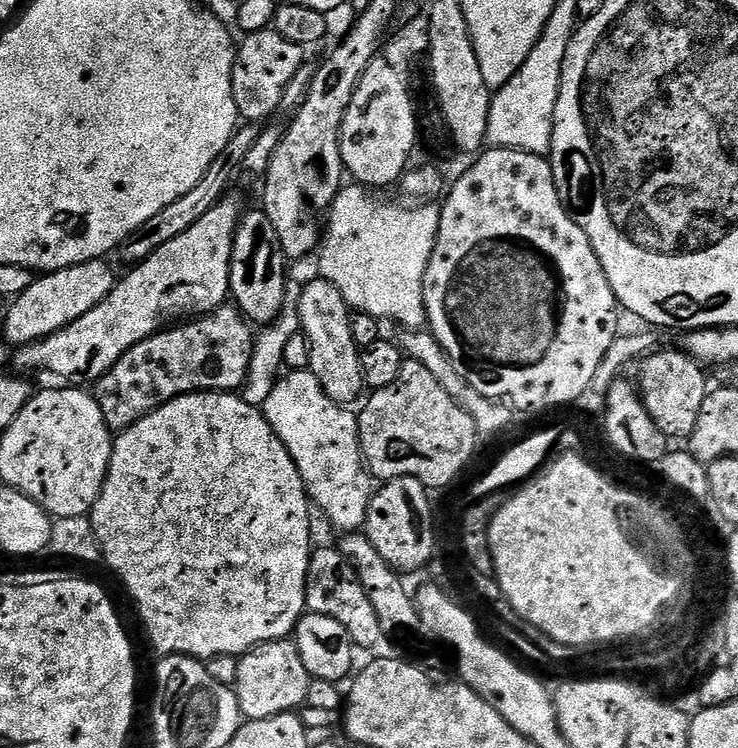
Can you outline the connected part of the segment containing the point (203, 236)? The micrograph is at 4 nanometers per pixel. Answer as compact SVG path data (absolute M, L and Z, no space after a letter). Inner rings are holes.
M225 198L220 201L216 207L210 210L210 214L206 214L206 218L198 218L198 222L194 222L194 226L190 226L190 230L186 230L186 234L178 234L178 238L170 238L170 242L166 242L166 246L158 246L158 250L154 250L154 254L150 254L146 259L141 260L139 264L131 269L132 272L128 277L121 279L117 283L116 288L112 291L104 301L98 306L94 306L94 310L90 310L90 314L82 314L82 318L78 318L70 326L66 326L62 330L58 330L52 336L47 336L44 340L38 340L34 344L25 344L17 347L16 364L21 373L29 374L37 368L40 372L53 372L56 376L61 376L61 381L67 382L72 386L92 386L97 380L101 380L112 367L118 362L118 358L122 358L122 354L126 354L126 350L130 350L134 346L138 346L138 342L142 342L146 338L153 336L155 332L159 332L171 325L173 322L179 321L181 318L199 318L207 313L215 312L217 308L225 307L226 301L230 296L228 287L228 279L230 278L230 262L232 261L232 247L234 246L234 238L236 237L236 226L240 223L242 215L242 207L236 200Z

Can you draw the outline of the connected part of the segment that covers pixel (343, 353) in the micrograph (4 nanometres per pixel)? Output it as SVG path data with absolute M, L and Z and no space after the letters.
M315 279L305 288L303 285L298 292L300 326L306 337L310 370L318 378L322 390L326 390L331 400L345 406L352 406L355 405L355 400L359 401L366 392L360 365L361 349L356 347L352 337L353 317L340 291L329 280Z

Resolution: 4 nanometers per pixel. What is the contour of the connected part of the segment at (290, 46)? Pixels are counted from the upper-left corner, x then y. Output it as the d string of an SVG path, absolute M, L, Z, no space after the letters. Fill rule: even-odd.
M265 30L263 32L249 32L243 37L244 41L239 41L238 47L236 48L236 61L234 62L234 70L232 71L232 89L234 90L234 102L236 103L236 111L241 117L244 116L245 121L256 122L252 120L264 120L267 121L269 118L267 116L272 116L276 111L281 111L282 105L284 103L284 95L286 94L286 86L290 86L292 79L298 74L300 68L305 67L306 60L304 60L304 54L306 54L305 49L296 45L294 42L287 41L282 34L276 32L275 30Z

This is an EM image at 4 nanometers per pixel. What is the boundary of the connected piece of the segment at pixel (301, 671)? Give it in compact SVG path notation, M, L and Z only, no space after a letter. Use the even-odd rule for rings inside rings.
M291 639L271 640L243 653L238 659L234 685L240 715L245 721L274 718L283 712L296 712L307 701L312 677L302 666L302 654Z

